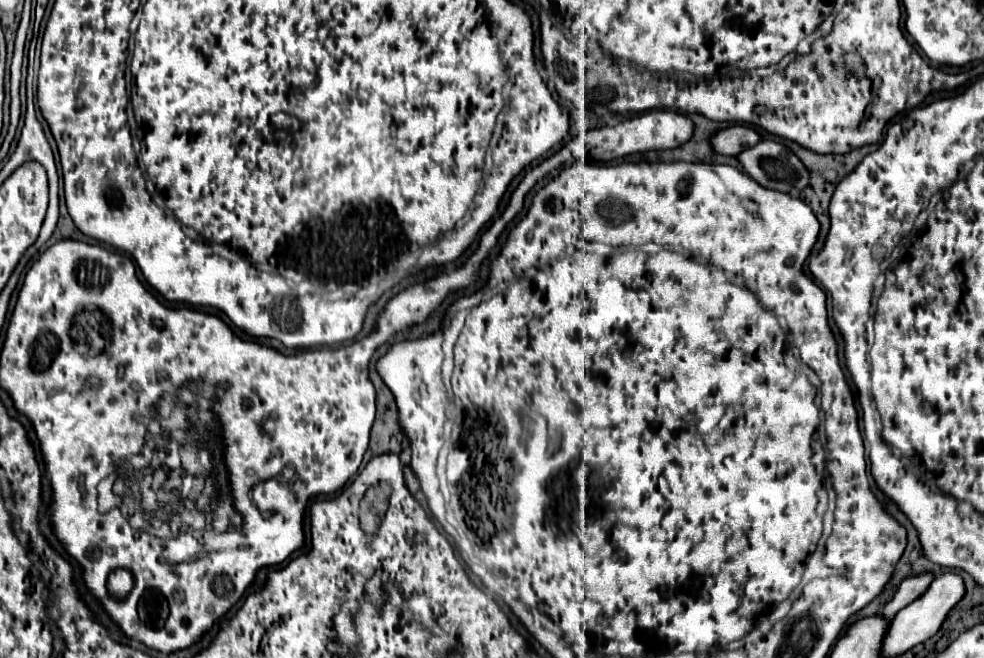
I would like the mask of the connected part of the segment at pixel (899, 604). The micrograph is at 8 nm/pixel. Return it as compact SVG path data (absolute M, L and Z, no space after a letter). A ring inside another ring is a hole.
M930 573L904 579L904 581L900 583L900 587L898 587L894 599L892 599L890 603L886 603L886 607L882 609L884 619L892 621L894 615L896 615L900 609L904 609L906 605L910 605L914 599L918 599L918 597L928 589L928 585L932 583L932 579L934 579L934 577L932 577Z

